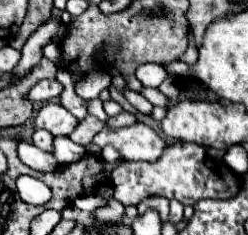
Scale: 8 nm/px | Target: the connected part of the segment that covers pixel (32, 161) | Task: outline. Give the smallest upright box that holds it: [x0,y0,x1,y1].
[18,143,58,171]

